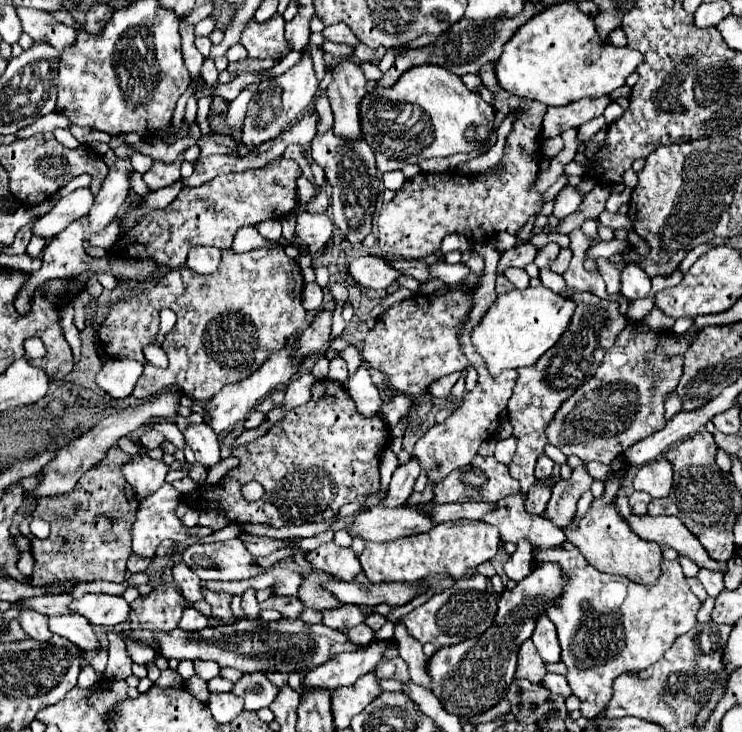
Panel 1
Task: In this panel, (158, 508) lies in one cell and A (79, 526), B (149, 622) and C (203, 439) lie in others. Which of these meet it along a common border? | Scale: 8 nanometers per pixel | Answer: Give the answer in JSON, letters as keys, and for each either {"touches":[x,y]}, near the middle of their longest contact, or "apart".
{"A":{"touches":[132,525]},"B":"apart","C":"apart"}

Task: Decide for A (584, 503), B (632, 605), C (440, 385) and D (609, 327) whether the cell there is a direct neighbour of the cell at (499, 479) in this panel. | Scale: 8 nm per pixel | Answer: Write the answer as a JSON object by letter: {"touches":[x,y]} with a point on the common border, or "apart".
{"A":"apart","B":{"touches":[507,496]},"C":"apart","D":{"touches":[514,477]}}

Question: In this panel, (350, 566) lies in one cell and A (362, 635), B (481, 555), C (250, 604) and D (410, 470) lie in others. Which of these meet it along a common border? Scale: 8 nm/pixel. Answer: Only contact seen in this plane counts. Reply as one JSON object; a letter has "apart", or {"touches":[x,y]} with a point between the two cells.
{"A":"apart","B":{"touches":[359,563]},"C":"apart","D":"apart"}

